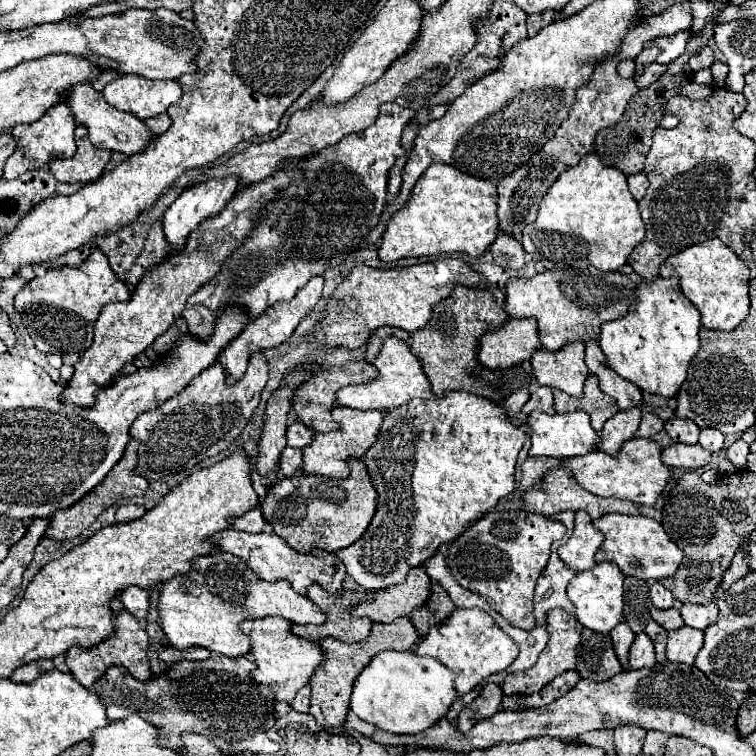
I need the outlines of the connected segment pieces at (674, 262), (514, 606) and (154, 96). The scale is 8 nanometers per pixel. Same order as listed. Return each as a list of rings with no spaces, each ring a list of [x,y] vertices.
[[[707,239],[675,255],[669,255],[661,263],[659,275],[681,277],[679,285],[685,297],[699,309],[701,325],[705,329],[731,331],[749,313],[749,267],[719,239]]]
[[[489,511],[481,519],[477,519],[465,533],[461,533],[453,543],[449,543],[447,549],[447,567],[453,573],[455,581],[473,591],[479,593],[483,599],[489,601],[489,605],[505,617],[513,627],[521,629],[531,629],[535,627],[535,617],[531,615],[533,611],[533,589],[539,573],[547,565],[549,559],[549,547],[553,541],[561,539],[565,535],[565,525],[555,519],[547,519],[535,513],[527,511]]]
[[[121,75],[105,85],[103,97],[115,109],[147,119],[165,113],[169,105],[177,103],[181,87],[177,81],[149,81],[137,75]]]

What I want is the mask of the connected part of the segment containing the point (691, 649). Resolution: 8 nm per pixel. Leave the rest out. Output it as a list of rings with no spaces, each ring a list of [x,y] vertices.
[[[683,625],[681,629],[669,631],[667,639],[667,659],[675,663],[693,665],[695,655],[703,645],[703,631]]]

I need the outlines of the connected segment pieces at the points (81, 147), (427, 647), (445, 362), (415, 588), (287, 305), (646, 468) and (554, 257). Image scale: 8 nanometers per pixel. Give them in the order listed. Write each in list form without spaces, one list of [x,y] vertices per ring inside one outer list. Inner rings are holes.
[[[85,127],[75,129],[75,141],[77,141],[77,153],[71,159],[55,159],[49,163],[51,173],[61,183],[89,183],[97,181],[103,173],[105,165],[111,159],[111,151],[107,149],[95,149],[87,141]]]
[[[473,607],[473,609],[455,609],[443,623],[433,625],[429,633],[417,643],[415,653],[431,655],[449,669],[455,669],[457,671],[455,689],[457,693],[465,695],[485,677],[509,667],[517,657],[519,647],[499,629],[499,625],[491,619],[489,613],[485,613],[479,607]]]
[[[455,285],[449,297],[445,297],[433,307],[433,315],[427,321],[427,325],[411,333],[411,353],[417,355],[435,395],[443,395],[445,391],[465,389],[469,393],[479,393],[493,401],[499,399],[501,389],[489,387],[487,381],[481,381],[473,371],[479,367],[475,355],[477,355],[477,339],[481,337],[481,333],[499,329],[507,321],[507,315],[503,311],[503,301],[505,301],[505,293],[501,289],[491,289],[491,287],[477,289],[477,287]]]
[[[413,567],[407,573],[405,585],[367,591],[367,595],[373,599],[349,607],[349,615],[389,623],[401,615],[409,615],[415,607],[423,605],[429,597],[429,583],[431,579],[425,573],[425,567]]]
[[[313,275],[313,277],[309,279],[309,283],[307,283],[305,287],[301,287],[301,289],[295,293],[293,301],[277,301],[273,307],[269,307],[269,309],[267,309],[265,313],[261,313],[257,319],[253,319],[253,321],[247,323],[247,327],[229,343],[229,347],[225,347],[225,349],[221,351],[221,355],[219,355],[219,359],[217,359],[217,361],[225,367],[225,371],[227,371],[227,381],[229,381],[229,383],[235,383],[237,379],[243,377],[251,353],[277,347],[277,345],[285,343],[285,341],[291,337],[291,333],[295,331],[295,327],[299,325],[299,321],[301,321],[301,319],[317,305],[317,301],[321,299],[323,283],[325,283],[325,279],[323,279],[321,275]]]
[[[629,439],[621,445],[617,455],[605,451],[591,451],[583,457],[561,459],[563,467],[571,471],[573,479],[593,495],[627,499],[641,505],[653,505],[657,495],[663,491],[667,479],[671,477],[669,467],[661,463],[661,447],[651,439]]]
[[[587,153],[577,165],[567,167],[565,173],[561,173],[561,175],[555,179],[555,183],[549,187],[549,191],[545,193],[545,197],[543,197],[543,201],[541,201],[541,205],[539,205],[537,219],[523,229],[523,247],[525,247],[525,253],[529,255],[529,259],[533,259],[535,263],[539,263],[539,265],[545,267],[545,269],[569,269],[569,267],[571,267],[571,269],[583,269],[583,267],[593,265],[593,267],[597,267],[597,269],[601,269],[601,271],[617,271],[617,269],[627,261],[627,257],[629,257],[629,253],[633,251],[633,247],[643,241],[643,237],[645,237],[645,225],[643,225],[643,221],[641,221],[637,201],[633,199],[633,195],[631,195],[629,189],[627,189],[627,177],[625,177],[625,173],[621,173],[619,169],[607,167],[607,165],[597,157],[597,153]]]

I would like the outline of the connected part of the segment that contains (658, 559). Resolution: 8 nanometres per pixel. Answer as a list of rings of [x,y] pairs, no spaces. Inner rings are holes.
[[[611,513],[603,515],[593,525],[603,533],[605,541],[601,549],[595,553],[595,561],[613,561],[621,569],[623,575],[633,575],[639,579],[663,579],[669,577],[677,571],[683,553],[681,549],[671,541],[671,537],[665,533],[661,523],[657,523],[651,517],[643,515],[621,515],[621,513]]]

